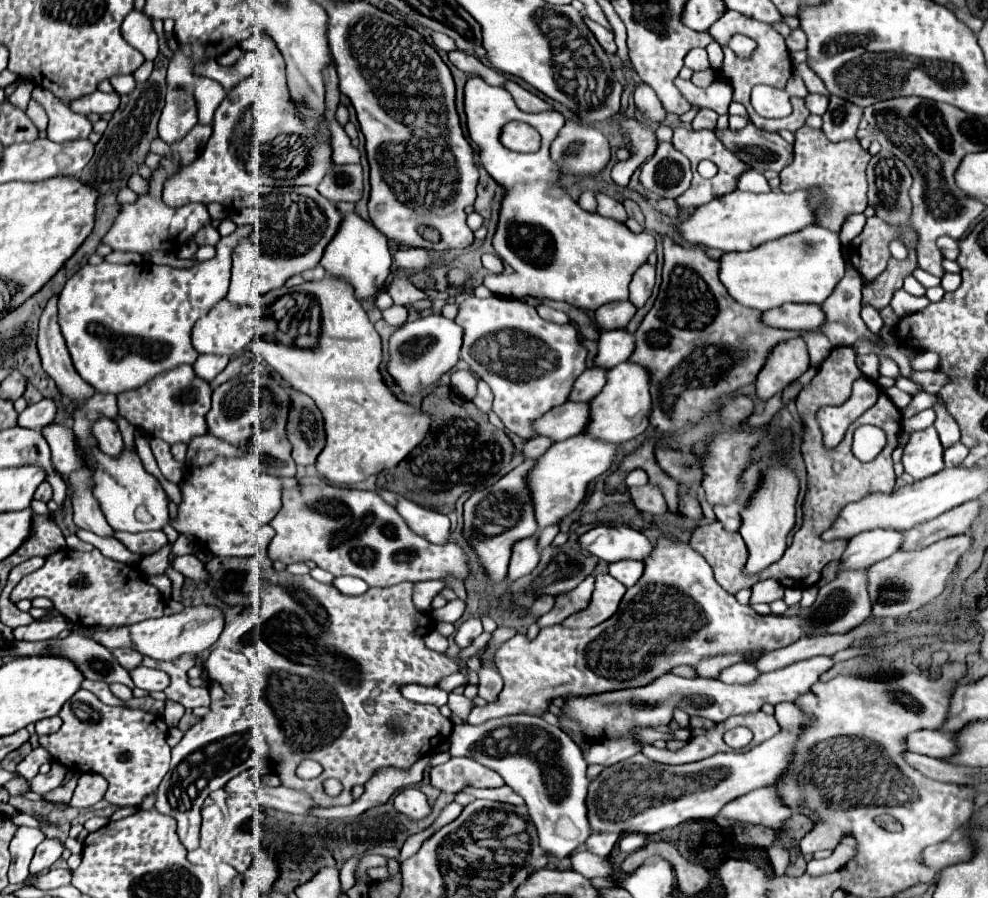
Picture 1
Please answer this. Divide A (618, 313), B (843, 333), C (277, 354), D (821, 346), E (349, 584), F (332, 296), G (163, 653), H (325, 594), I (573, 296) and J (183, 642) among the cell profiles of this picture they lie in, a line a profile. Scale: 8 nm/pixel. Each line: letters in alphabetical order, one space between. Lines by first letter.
A
B
C F
D
E
G J
H
I

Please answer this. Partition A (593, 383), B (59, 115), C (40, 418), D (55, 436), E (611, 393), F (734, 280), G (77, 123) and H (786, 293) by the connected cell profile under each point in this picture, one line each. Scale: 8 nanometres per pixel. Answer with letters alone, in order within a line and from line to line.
A
B G
C
D
E
F H

